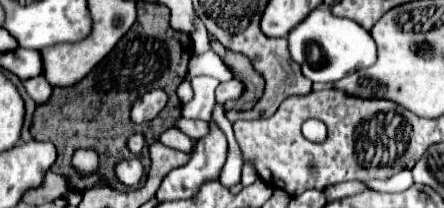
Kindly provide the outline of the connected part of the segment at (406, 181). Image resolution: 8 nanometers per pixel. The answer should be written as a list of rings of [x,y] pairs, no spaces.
[[[403,170],[387,180],[365,180],[363,184],[375,192],[399,192],[399,190],[407,190],[413,184],[413,178],[409,170]]]

